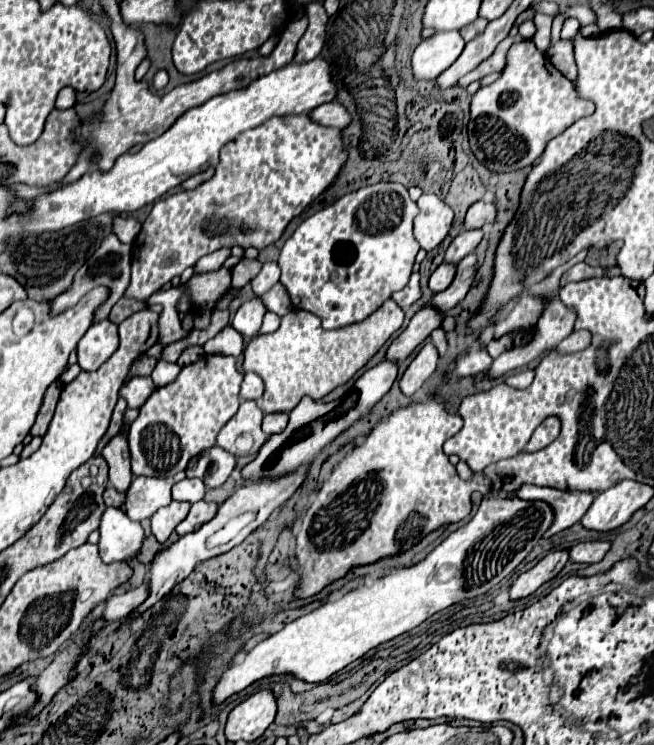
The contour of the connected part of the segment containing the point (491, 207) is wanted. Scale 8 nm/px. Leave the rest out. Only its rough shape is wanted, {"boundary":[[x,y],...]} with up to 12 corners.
{"boundary":[[479,200],[467,210],[465,230],[485,228],[497,216],[495,204]]}

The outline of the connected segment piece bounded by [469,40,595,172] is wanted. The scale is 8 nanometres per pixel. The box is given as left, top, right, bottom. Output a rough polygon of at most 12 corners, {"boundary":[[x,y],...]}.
{"boundary":[[531,40],[473,96],[471,150],[521,170],[593,112]]}

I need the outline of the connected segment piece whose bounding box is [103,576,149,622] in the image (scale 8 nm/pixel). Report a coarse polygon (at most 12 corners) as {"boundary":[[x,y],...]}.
{"boundary":[[149,576],[139,588],[103,604],[105,622],[121,622],[149,596]]}

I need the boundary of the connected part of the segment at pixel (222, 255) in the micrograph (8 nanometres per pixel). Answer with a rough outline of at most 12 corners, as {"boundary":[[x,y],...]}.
{"boundary":[[223,248],[195,262],[195,274],[219,270],[231,250]]}

